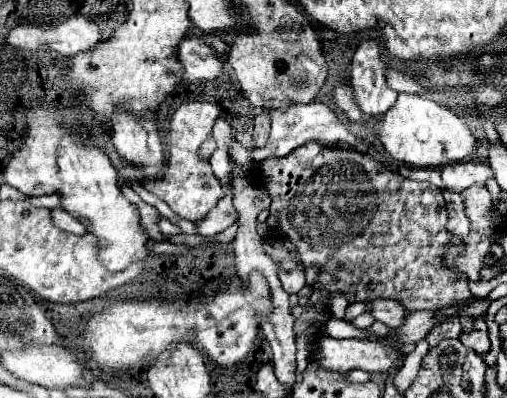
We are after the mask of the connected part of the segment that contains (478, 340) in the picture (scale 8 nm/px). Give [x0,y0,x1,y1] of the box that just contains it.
[460,319,490,355]

